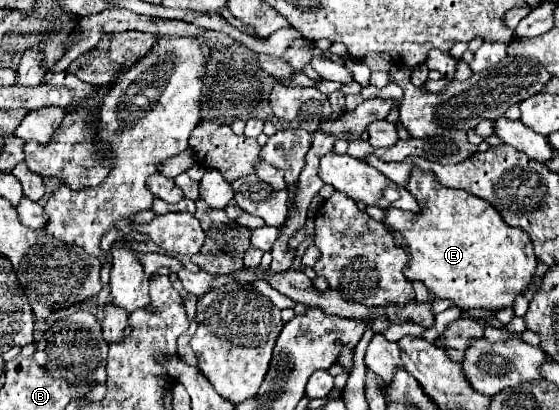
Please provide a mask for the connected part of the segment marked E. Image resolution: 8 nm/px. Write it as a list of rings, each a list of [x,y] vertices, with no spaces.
[[[419,167],[411,169],[405,189],[417,199],[419,213],[385,209],[383,219],[385,227],[395,237],[395,245],[405,249],[407,253],[405,277],[409,281],[421,281],[433,297],[451,299],[459,309],[481,307],[497,311],[513,305],[515,297],[529,287],[537,269],[537,259],[529,235],[519,227],[509,227],[487,201],[469,195],[463,189],[451,189],[441,185],[431,171],[423,171]]]

